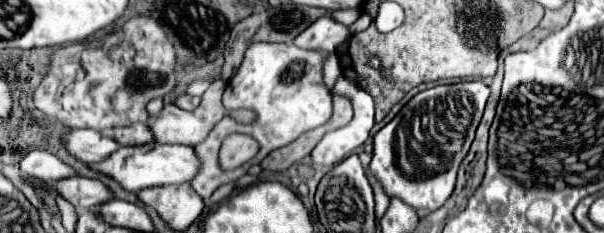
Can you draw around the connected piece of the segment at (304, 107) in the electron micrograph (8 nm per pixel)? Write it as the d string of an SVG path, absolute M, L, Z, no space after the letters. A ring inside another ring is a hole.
M257 42L251 44L245 52L243 64L237 70L237 74L229 80L225 92L223 92L223 106L225 110L239 110L249 108L257 114L257 120L251 124L241 124L229 114L225 114L213 128L213 132L195 146L197 156L201 156L203 170L197 174L191 182L195 192L209 200L209 196L225 182L231 182L235 178L241 178L251 164L259 164L271 150L283 148L297 140L303 132L323 126L333 112L333 102L329 88L323 82L323 64L329 54L317 52L317 50L305 50L295 44L269 44L269 42ZM239 132L255 138L259 142L259 152L255 158L245 162L243 166L235 170L221 170L219 166L219 146L225 136Z

